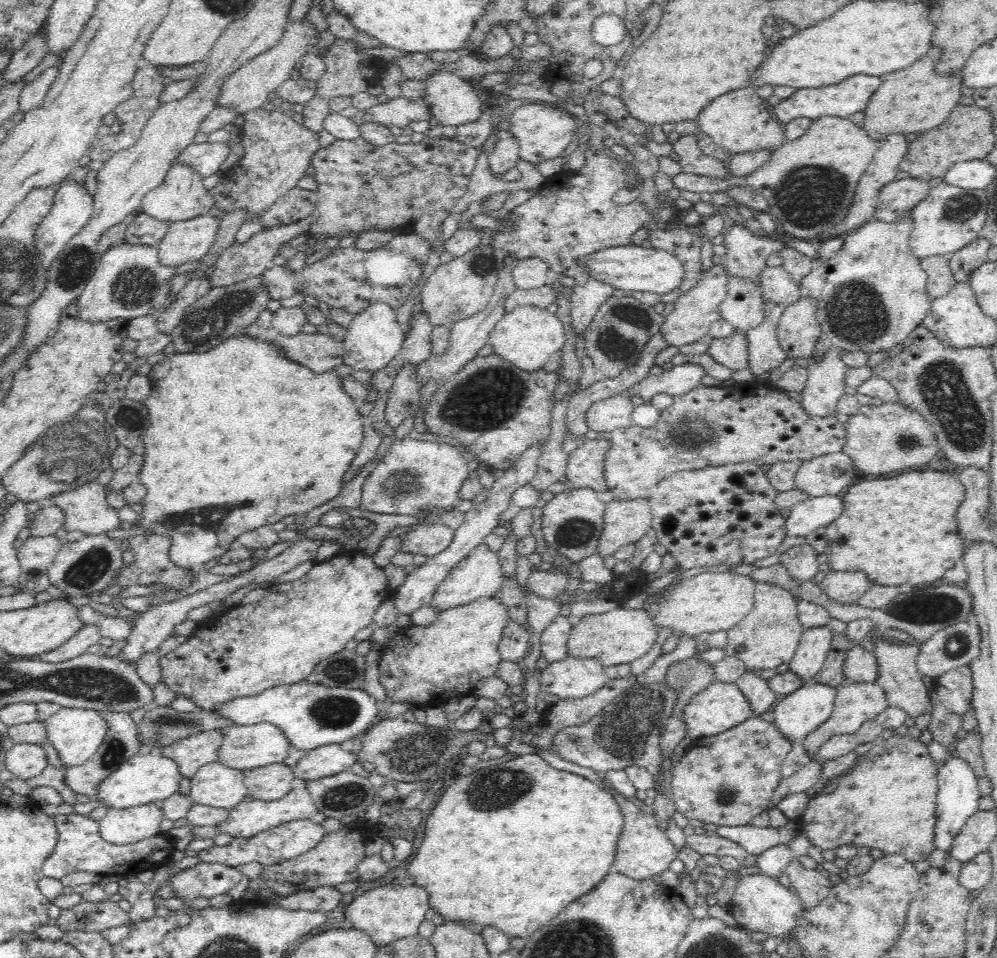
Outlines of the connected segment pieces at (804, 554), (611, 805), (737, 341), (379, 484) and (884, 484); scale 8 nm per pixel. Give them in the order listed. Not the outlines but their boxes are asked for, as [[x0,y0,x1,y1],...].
[[779,544,819,581],[408,754,624,939],[707,329,749,372],[361,436,470,516],[827,470,966,587]]

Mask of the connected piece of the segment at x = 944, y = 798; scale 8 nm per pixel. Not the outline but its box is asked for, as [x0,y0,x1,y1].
[935,754,980,852]

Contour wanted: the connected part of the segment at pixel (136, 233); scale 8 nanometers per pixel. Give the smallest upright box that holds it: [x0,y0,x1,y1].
[125,212,171,248]

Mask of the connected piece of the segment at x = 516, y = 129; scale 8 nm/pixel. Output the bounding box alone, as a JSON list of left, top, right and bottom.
[510,103,578,166]

